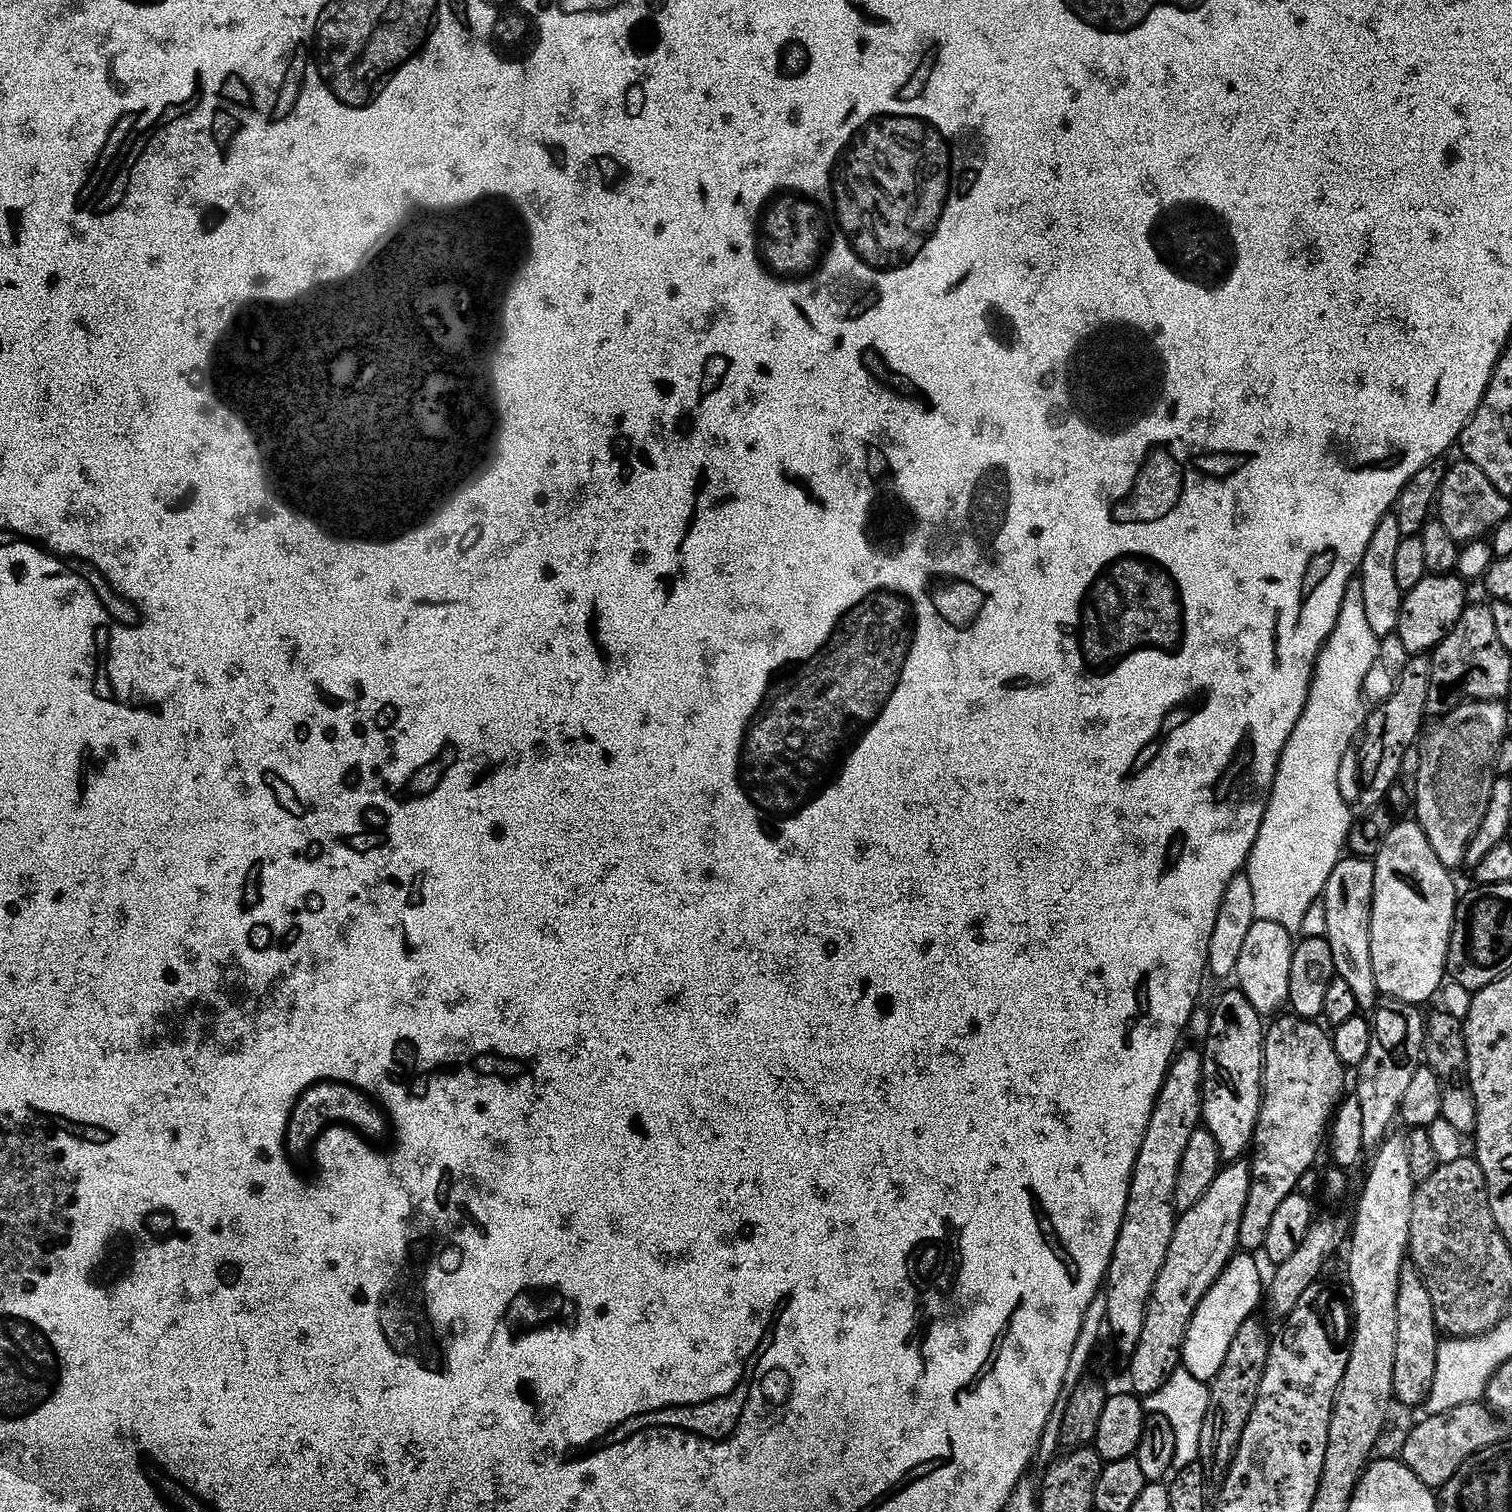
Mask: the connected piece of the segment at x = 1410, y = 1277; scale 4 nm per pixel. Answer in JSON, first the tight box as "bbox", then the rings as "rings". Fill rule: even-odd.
{"bbox":[1392,1262,1442,1405],"rings":[[[1406,1262],[1398,1278],[1396,1329],[1394,1330],[1394,1374],[1392,1395],[1395,1403],[1423,1405],[1434,1382],[1434,1366],[1438,1366],[1438,1346],[1442,1339],[1434,1322],[1434,1308],[1430,1306],[1430,1292],[1422,1282],[1418,1270]]]}

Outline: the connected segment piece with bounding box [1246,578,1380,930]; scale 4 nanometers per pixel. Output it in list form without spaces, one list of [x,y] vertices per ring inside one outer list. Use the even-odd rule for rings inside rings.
[[[1352,579],[1346,586],[1346,590],[1342,594],[1342,606],[1338,610],[1338,622],[1334,622],[1334,630],[1330,630],[1330,634],[1326,638],[1326,642],[1322,646],[1322,650],[1316,659],[1316,668],[1312,671],[1312,681],[1308,687],[1308,697],[1306,698],[1306,706],[1302,710],[1302,714],[1298,718],[1298,722],[1294,722],[1294,730],[1290,730],[1290,738],[1286,738],[1286,746],[1280,755],[1280,761],[1276,767],[1274,774],[1274,782],[1272,790],[1268,793],[1268,808],[1264,811],[1262,818],[1262,826],[1258,826],[1258,838],[1254,838],[1254,846],[1252,852],[1248,856],[1246,871],[1250,878],[1250,886],[1254,886],[1254,914],[1258,920],[1269,920],[1270,922],[1278,922],[1278,926],[1286,926],[1289,930],[1296,930],[1299,923],[1302,922],[1302,916],[1306,913],[1306,908],[1310,906],[1310,902],[1314,902],[1324,890],[1326,878],[1330,878],[1330,870],[1334,870],[1336,861],[1341,859],[1342,853],[1346,848],[1348,838],[1348,825],[1352,823],[1353,813],[1348,813],[1348,804],[1344,801],[1344,796],[1340,793],[1338,784],[1338,774],[1340,772],[1340,739],[1344,736],[1344,731],[1348,728],[1348,723],[1352,720],[1352,715],[1360,708],[1360,687],[1364,684],[1364,679],[1368,676],[1368,671],[1373,667],[1377,667],[1378,661],[1376,655],[1380,649],[1378,637],[1374,634],[1374,630],[1370,630],[1370,626],[1366,623],[1366,613],[1362,607],[1362,586],[1359,579]]]

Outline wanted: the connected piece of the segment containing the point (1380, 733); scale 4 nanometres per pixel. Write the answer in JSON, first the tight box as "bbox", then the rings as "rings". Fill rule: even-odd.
{"bbox":[1360,654,1431,809],"rings":[[[1424,654],[1409,655],[1406,666],[1395,677],[1392,693],[1368,716],[1368,733],[1360,748],[1360,805],[1361,809],[1373,808],[1387,797],[1397,783],[1396,775],[1404,764],[1408,747],[1417,743],[1426,720],[1426,702],[1430,694],[1431,659]]]}

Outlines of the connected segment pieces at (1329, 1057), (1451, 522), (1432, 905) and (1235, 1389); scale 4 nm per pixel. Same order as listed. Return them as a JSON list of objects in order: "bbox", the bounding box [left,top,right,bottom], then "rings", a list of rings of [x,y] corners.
[{"bbox":[1236,1015,1346,1254],"rings":[[[1277,1015],[1271,1021],[1273,1024],[1269,1023],[1264,1030],[1260,1109],[1250,1145],[1252,1181],[1236,1239],[1237,1245],[1249,1254],[1263,1249],[1266,1229],[1270,1227],[1278,1202],[1297,1187],[1303,1172],[1316,1164],[1316,1151],[1319,1148],[1321,1151],[1322,1137],[1345,1091],[1346,1068],[1338,1054],[1334,1054],[1331,1035],[1315,1019],[1284,1015]]]},{"bbox":[1434,458,1510,542],"rings":[[[1457,458],[1444,469],[1442,486],[1438,486],[1436,495],[1434,516],[1442,522],[1442,526],[1446,526],[1446,534],[1450,534],[1450,538],[1458,542],[1479,540],[1487,537],[1498,526],[1498,522],[1506,518],[1510,510],[1508,500],[1509,497],[1499,492],[1494,482],[1490,482],[1490,478],[1486,478],[1486,474],[1474,466],[1474,462]]]},{"bbox":[1368,818,1458,1006],"rings":[[[1408,818],[1408,820],[1397,819],[1393,823],[1390,834],[1386,834],[1386,839],[1382,842],[1382,850],[1378,850],[1378,854],[1372,860],[1372,865],[1374,866],[1374,882],[1372,883],[1372,913],[1370,914],[1370,926],[1368,929],[1370,930],[1370,966],[1374,966],[1376,991],[1393,1000],[1424,1006],[1424,1003],[1432,995],[1435,997],[1441,991],[1441,985],[1446,980],[1444,959],[1448,953],[1448,939],[1450,938],[1452,919],[1456,913],[1456,901],[1458,899],[1456,884],[1452,881],[1453,873],[1442,862],[1438,862],[1438,854],[1434,854],[1422,826],[1412,818]]]},{"bbox":[1198,1314,1270,1474],"rings":[[[1256,1314],[1248,1316],[1242,1326],[1238,1326],[1238,1334],[1234,1334],[1234,1342],[1230,1342],[1230,1350],[1226,1350],[1222,1366],[1218,1366],[1218,1374],[1208,1384],[1209,1404],[1202,1418],[1201,1437],[1198,1438],[1198,1462],[1208,1474],[1228,1471],[1238,1446],[1238,1438],[1242,1438],[1242,1426],[1246,1426],[1246,1418],[1250,1418],[1250,1410],[1260,1394],[1260,1383],[1268,1357],[1270,1328],[1268,1332],[1267,1326],[1258,1317]]]}]

